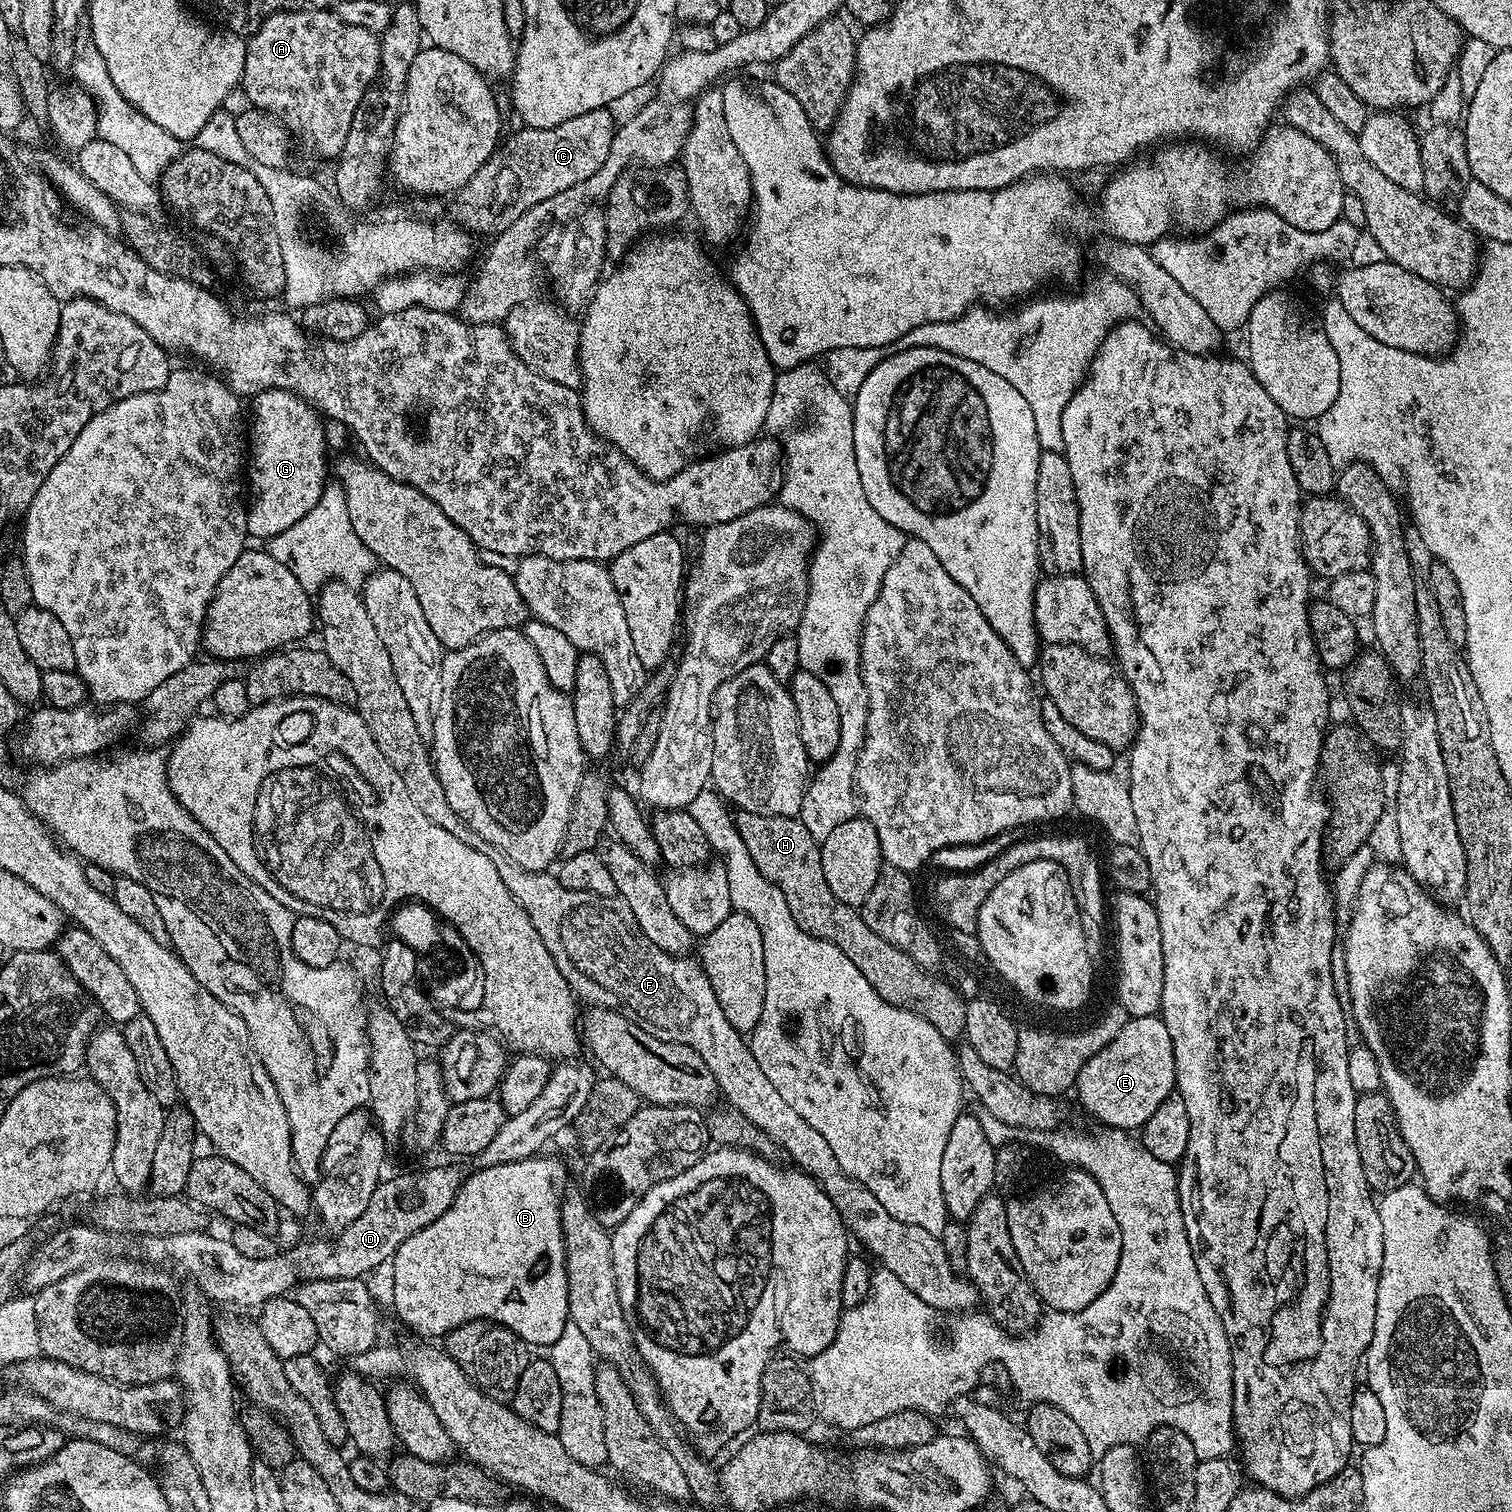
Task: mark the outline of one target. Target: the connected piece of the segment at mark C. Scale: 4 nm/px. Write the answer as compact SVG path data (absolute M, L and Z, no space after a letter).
M595 108L553 128L520 126L513 136L505 135L478 174L454 194L455 223L469 234L495 238L510 222L522 218L526 210L538 206L538 202L546 202L546 198L586 182L590 174L598 174L618 131L618 120L610 113L608 108Z

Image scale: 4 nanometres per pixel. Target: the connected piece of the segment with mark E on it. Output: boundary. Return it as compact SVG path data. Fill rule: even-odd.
M1159 1015L1133 1016L1118 1030L1118 1034L1082 1066L1074 1085L1074 1093L1080 1104L1099 1123L1106 1128L1117 1130L1139 1130L1144 1127L1146 1118L1162 1106L1167 1096L1173 1095L1176 1086L1176 1067L1174 1066L1174 1042L1170 1042L1170 1030Z

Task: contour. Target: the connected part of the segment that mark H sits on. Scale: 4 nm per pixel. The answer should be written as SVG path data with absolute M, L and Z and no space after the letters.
M737 811L734 819L742 842L746 842L746 850L750 850L750 858L754 858L754 866L758 866L761 874L782 890L782 898L786 898L786 906L790 906L790 914L794 914L794 922L798 922L802 930L819 940L839 941L842 952L856 960L864 975L888 1000L905 1004L928 1016L930 1026L942 1034L944 1040L956 1042L961 1039L966 1022L966 1009L961 1007L961 999L957 999L944 984L938 984L920 972L907 956L900 954L898 946L886 942L886 938L872 935L849 907L838 902L826 882L826 874L822 874L820 841L812 837L800 819L742 811Z

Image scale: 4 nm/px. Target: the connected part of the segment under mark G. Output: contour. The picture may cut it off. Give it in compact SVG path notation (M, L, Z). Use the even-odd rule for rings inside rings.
M271 388L251 397L250 455L246 476L252 479L256 497L247 501L249 537L267 542L271 536L290 530L298 518L306 518L324 492L330 476L328 443L324 440L321 413L300 396L281 388Z

